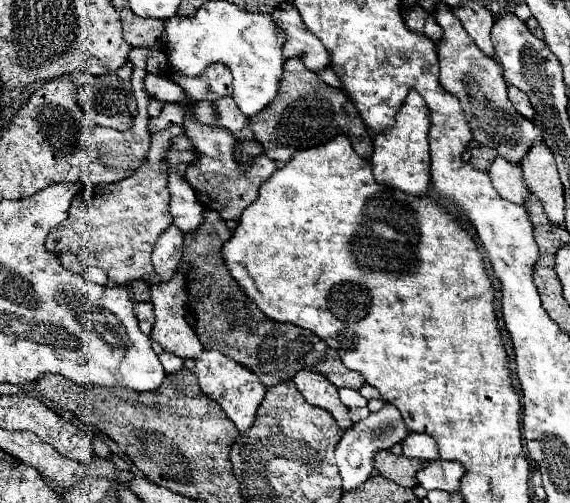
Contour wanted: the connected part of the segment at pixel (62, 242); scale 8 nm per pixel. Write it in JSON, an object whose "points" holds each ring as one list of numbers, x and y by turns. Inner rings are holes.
{"points":[[182,126,152,132,146,162,130,178,104,186,82,188,72,200,68,218,52,228,52,234,48,234,46,250,54,254,62,250,72,252,84,266,102,268,116,284,128,284,138,278,146,278,152,286,160,284,160,278,150,262,150,254,158,236,172,224,168,210,168,174,160,170,160,164,168,152,170,140,180,132]]}

